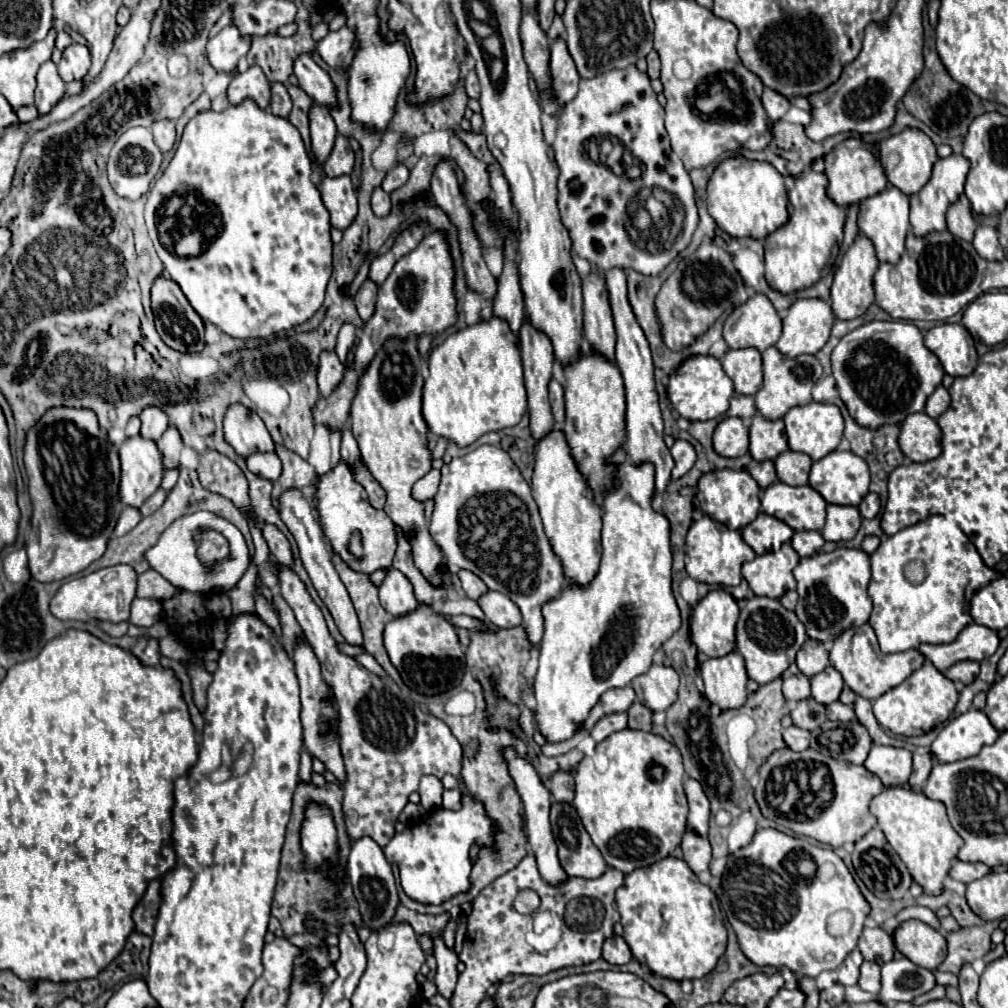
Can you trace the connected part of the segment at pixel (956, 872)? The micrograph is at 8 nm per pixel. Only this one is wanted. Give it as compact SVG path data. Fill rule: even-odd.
M955 860L953 866L951 866L949 876L951 876L953 880L959 880L959 882L969 884L969 882L973 882L973 880L977 880L977 878L983 878L983 876L989 874L989 872L991 872L991 868L985 866L985 864L979 864L979 862L977 862L977 864L969 864L969 862Z

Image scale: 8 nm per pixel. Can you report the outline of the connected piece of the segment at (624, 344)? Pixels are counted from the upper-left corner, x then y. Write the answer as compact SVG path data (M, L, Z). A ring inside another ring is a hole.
M613 268L605 272L607 288L609 288L609 300L617 330L617 346L615 346L615 362L623 374L625 380L625 440L623 448L629 452L633 464L641 462L653 462L655 464L655 494L661 494L671 480L671 470L675 466L669 448L663 442L663 418L657 404L655 394L655 380L653 380L653 360L651 360L651 348L645 340L645 332L641 332L641 326L637 324L637 318L633 316L633 308L627 298L627 280L621 268Z

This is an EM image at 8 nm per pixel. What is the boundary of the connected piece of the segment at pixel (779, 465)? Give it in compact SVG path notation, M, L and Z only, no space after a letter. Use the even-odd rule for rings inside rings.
M785 450L785 452L781 452L781 456L775 458L777 478L785 484L791 484L791 486L807 484L811 464L813 464L811 456L805 456L803 452Z

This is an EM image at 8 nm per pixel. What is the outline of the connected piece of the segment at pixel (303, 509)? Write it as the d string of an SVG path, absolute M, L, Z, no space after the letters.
M291 488L289 492L283 492L281 494L281 500L279 500L279 514L281 514L281 520L285 522L285 526L289 528L289 532L293 534L297 546L299 546L299 554L301 554L301 562L319 594L319 598L325 602L325 606L329 608L339 632L345 636L345 640L349 644L363 644L363 636L361 636L361 628L359 628L359 620L357 620L357 614L355 614L355 608L349 600L349 594L331 562L331 552L325 544L325 536L323 536L323 530L321 530L321 524L319 520L315 518L315 512L313 512L313 504L309 498L305 498L303 492L297 492L297 488Z

